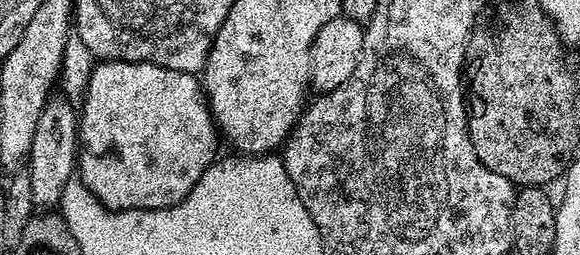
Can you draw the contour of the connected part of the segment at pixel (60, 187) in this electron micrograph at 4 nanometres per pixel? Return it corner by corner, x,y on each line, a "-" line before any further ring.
66,98
47,100
40,118
36,122
36,130
32,134
32,146
28,153
28,171
32,182
32,198
35,205
42,210
59,203
64,194
64,186
70,183
76,170
76,159
80,151
78,123
76,112
70,109
71,101

